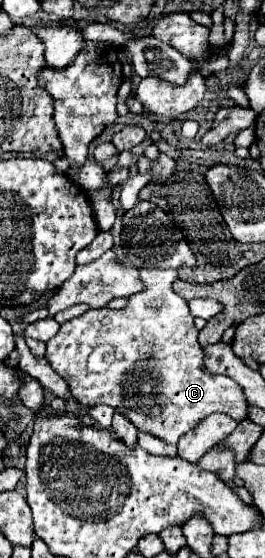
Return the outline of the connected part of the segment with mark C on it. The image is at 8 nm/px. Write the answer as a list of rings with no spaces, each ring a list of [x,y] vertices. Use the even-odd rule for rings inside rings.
[[[140,269],[138,273],[140,273],[140,279],[142,279],[142,283],[144,283],[144,289],[142,289],[140,293],[130,295],[124,309],[90,309],[90,311],[86,311],[84,315],[72,319],[72,321],[68,321],[68,323],[64,323],[64,325],[60,327],[60,331],[58,331],[50,341],[46,341],[46,359],[48,359],[48,363],[52,365],[52,369],[54,369],[62,379],[66,379],[66,383],[70,385],[72,395],[74,395],[82,405],[86,405],[86,407],[92,407],[92,405],[110,405],[110,407],[114,407],[120,415],[124,415],[128,421],[132,421],[134,427],[138,427],[140,431],[150,433],[150,435],[154,435],[154,437],[158,437],[158,439],[170,443],[170,445],[176,445],[178,439],[180,439],[184,433],[188,433],[188,431],[190,431],[194,425],[198,425],[204,417],[208,417],[208,415],[212,415],[212,413],[216,413],[216,411],[226,413],[226,415],[229,415],[232,419],[236,419],[237,422],[240,422],[240,419],[246,417],[246,413],[248,413],[246,397],[244,397],[244,393],[242,393],[242,389],[238,387],[236,381],[232,381],[230,377],[224,379],[222,375],[208,373],[208,369],[204,367],[204,355],[202,355],[202,347],[198,345],[198,339],[196,339],[196,337],[198,337],[198,329],[194,327],[194,317],[192,317],[192,313],[190,313],[190,309],[188,309],[188,303],[186,303],[178,293],[174,293],[172,287],[174,281],[178,279],[178,269]]]

